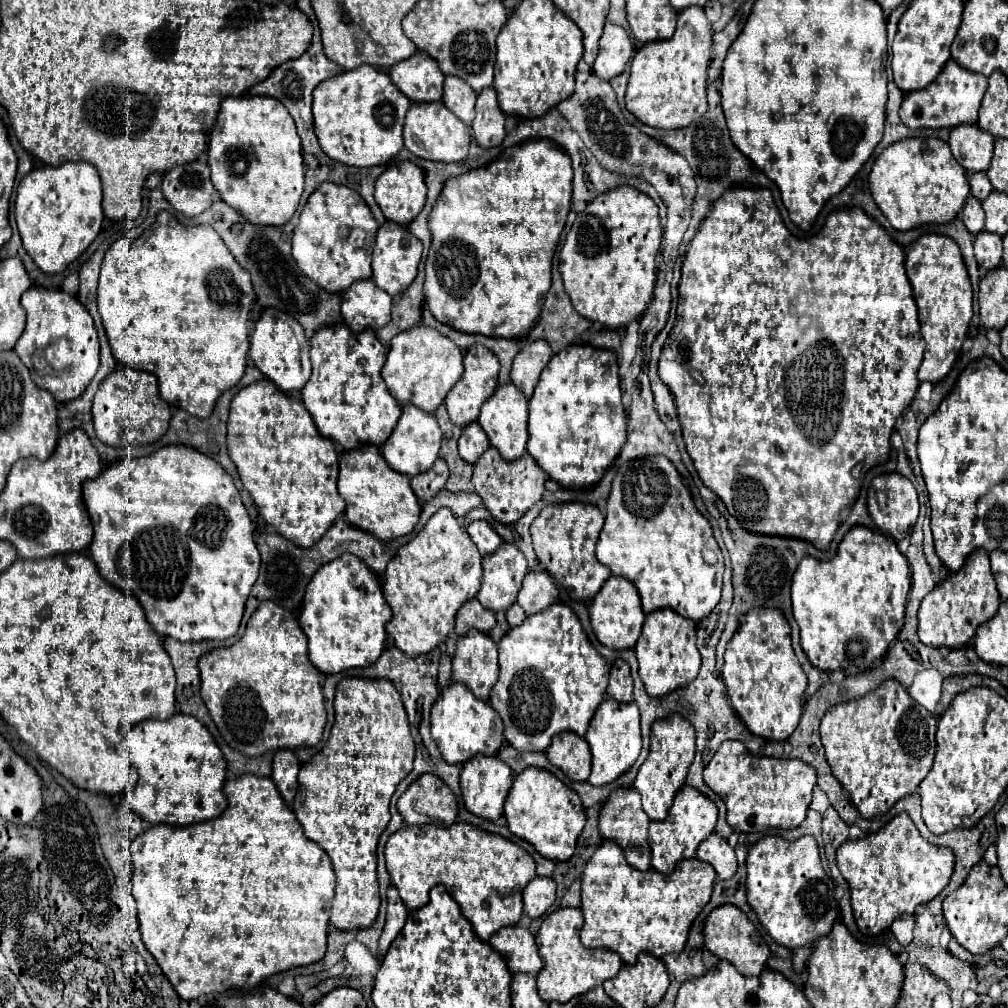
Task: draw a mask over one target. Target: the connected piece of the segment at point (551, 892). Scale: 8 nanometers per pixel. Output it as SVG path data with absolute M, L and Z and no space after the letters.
M536 877L524 889L524 913L530 919L546 915L556 901L556 883L550 877Z

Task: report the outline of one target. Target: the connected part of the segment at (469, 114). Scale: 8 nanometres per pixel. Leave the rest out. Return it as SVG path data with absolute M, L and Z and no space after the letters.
M446 77L442 101L466 125L472 123L474 103L476 103L476 91L472 87L468 87L464 81L460 81L460 77Z

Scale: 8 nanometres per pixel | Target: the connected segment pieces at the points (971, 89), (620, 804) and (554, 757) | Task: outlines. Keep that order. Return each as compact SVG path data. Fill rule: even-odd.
M950 59L932 85L928 85L922 91L908 93L904 97L900 107L900 119L910 129L952 129L956 125L974 125L978 121L978 109L986 93L986 87L988 77L972 73Z
M620 787L610 793L608 801L602 805L600 811L600 833L604 839L618 843L624 849L626 861L642 871L650 869L650 845L648 845L648 825L650 819L642 809L640 793L634 787Z
M558 733L552 737L546 755L572 781L586 781L590 775L590 749L584 737L576 733Z

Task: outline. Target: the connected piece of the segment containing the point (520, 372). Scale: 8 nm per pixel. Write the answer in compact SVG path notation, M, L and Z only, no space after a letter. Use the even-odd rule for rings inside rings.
M538 339L524 347L512 365L512 383L530 399L534 393L534 387L540 379L542 369L548 365L552 357L552 349L544 339Z

